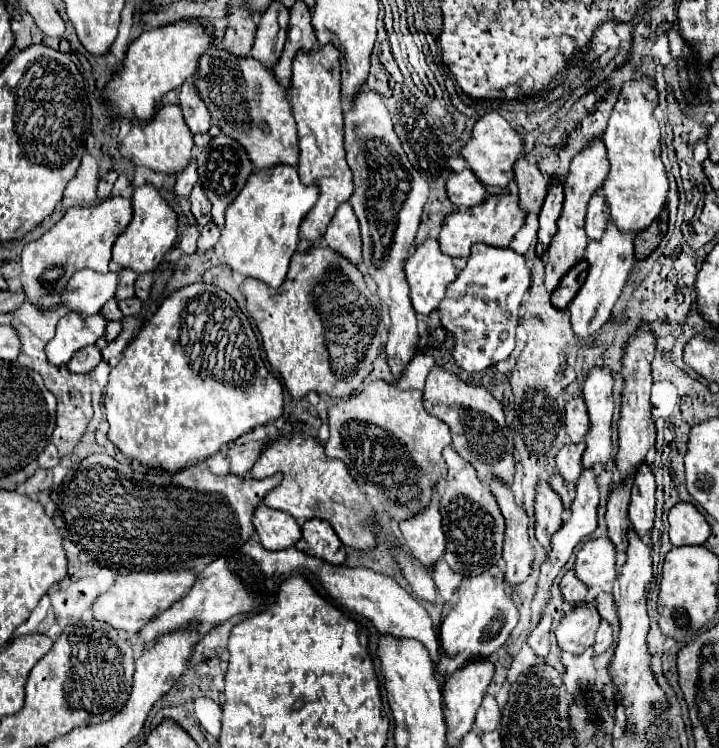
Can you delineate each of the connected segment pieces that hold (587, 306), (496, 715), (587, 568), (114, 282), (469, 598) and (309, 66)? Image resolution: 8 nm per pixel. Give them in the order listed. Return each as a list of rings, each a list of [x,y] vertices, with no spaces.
[[[610,224],[598,242],[588,242],[586,246],[586,262],[588,262],[588,278],[582,284],[576,298],[568,304],[572,332],[578,340],[590,338],[594,332],[598,332],[610,318],[610,312],[616,304],[616,300],[622,294],[622,288],[626,286],[628,272],[634,264],[634,236],[632,234],[620,234],[614,224]]]
[[[486,694],[476,714],[476,728],[480,728],[482,732],[492,732],[498,728],[498,724],[500,724],[500,708],[496,700],[490,694]]]
[[[608,538],[586,542],[576,554],[574,572],[576,578],[584,582],[588,588],[610,592],[612,580],[616,578],[614,544]]]
[[[80,270],[76,272],[66,290],[56,296],[44,296],[40,300],[42,306],[54,306],[54,304],[66,304],[70,310],[78,312],[80,316],[92,316],[98,314],[100,308],[114,298],[114,292],[120,284],[120,272],[106,272],[96,274],[92,270]]]
[[[494,564],[480,576],[462,578],[460,588],[452,594],[446,606],[446,616],[440,626],[440,640],[444,652],[450,656],[458,652],[468,654],[470,658],[490,656],[508,640],[512,628],[518,624],[520,618],[520,612],[508,592],[504,570],[498,564]]]
[[[334,44],[320,46],[316,50],[298,52],[292,64],[290,80],[290,104],[298,128],[298,174],[304,184],[318,182],[320,198],[308,212],[300,226],[300,238],[308,242],[320,240],[334,210],[352,196],[352,172],[344,158],[344,134],[342,134],[342,100],[340,100],[340,50]]]

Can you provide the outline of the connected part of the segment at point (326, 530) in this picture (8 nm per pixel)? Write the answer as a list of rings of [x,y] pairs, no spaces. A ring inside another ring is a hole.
[[[308,520],[302,524],[302,538],[296,542],[296,548],[322,558],[330,564],[344,564],[346,552],[332,526],[326,520]]]

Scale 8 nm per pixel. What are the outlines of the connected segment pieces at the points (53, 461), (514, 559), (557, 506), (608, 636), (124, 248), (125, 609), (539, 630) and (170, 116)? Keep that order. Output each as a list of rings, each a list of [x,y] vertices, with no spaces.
[[[50,442],[44,448],[44,452],[38,456],[38,464],[40,464],[40,468],[54,468],[58,462],[60,462],[60,456],[56,452],[56,446]]]
[[[498,478],[488,482],[488,488],[496,496],[502,516],[506,518],[506,538],[504,538],[504,570],[510,586],[520,584],[530,574],[532,552],[528,540],[528,514],[522,504],[514,500],[510,486],[500,482]]]
[[[544,482],[536,488],[536,500],[534,500],[534,516],[536,516],[536,538],[544,546],[546,552],[550,552],[552,546],[552,534],[560,530],[562,522],[562,500],[560,496]]]
[[[602,620],[600,622],[600,628],[596,632],[596,642],[594,642],[596,654],[606,652],[610,648],[610,644],[612,644],[612,628],[610,628],[610,624],[606,620]]]
[[[148,182],[144,186],[134,186],[132,210],[134,212],[132,212],[132,220],[130,220],[128,228],[118,236],[118,240],[114,244],[114,262],[142,274],[148,270],[156,270],[156,266],[162,262],[164,254],[174,246],[176,212],[166,204],[166,200],[158,194],[158,190]]]
[[[180,570],[180,572],[140,572],[140,574],[126,574],[118,576],[112,588],[100,598],[94,600],[92,612],[94,620],[106,622],[116,630],[124,632],[138,632],[142,626],[146,626],[150,620],[154,620],[160,612],[166,612],[180,596],[184,596],[190,586],[194,584],[196,576],[190,570]]]
[[[542,612],[540,624],[532,630],[532,634],[526,640],[532,646],[532,650],[536,652],[536,656],[540,656],[540,658],[548,656],[548,652],[550,652],[550,642],[548,642],[550,626],[552,626],[552,616],[548,612]]]
[[[164,104],[150,122],[140,122],[132,126],[126,138],[120,142],[120,154],[138,166],[146,166],[162,174],[180,174],[192,162],[192,132],[188,130],[182,112],[176,104]]]

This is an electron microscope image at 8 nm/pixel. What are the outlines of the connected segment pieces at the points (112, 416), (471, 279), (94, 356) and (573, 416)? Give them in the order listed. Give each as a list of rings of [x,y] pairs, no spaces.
[[[190,284],[168,296],[130,340],[122,360],[110,370],[104,406],[110,424],[108,438],[122,454],[152,468],[178,470],[188,462],[200,462],[220,452],[228,440],[278,418],[282,414],[282,384],[268,372],[252,326],[236,300],[214,284]]]
[[[488,244],[472,246],[468,266],[448,286],[448,292],[438,306],[442,326],[454,336],[454,360],[458,366],[466,372],[480,372],[512,354],[518,306],[528,288],[530,270],[526,268],[524,256],[510,248],[494,248]]]
[[[92,344],[92,348],[82,348],[80,352],[76,352],[76,356],[72,356],[72,360],[68,362],[68,370],[70,372],[90,372],[96,364],[100,364],[102,354],[100,348],[96,344]]]
[[[580,396],[572,398],[566,404],[566,420],[564,422],[566,422],[566,432],[574,444],[582,442],[584,436],[590,432],[590,420],[588,420],[586,404]]]

